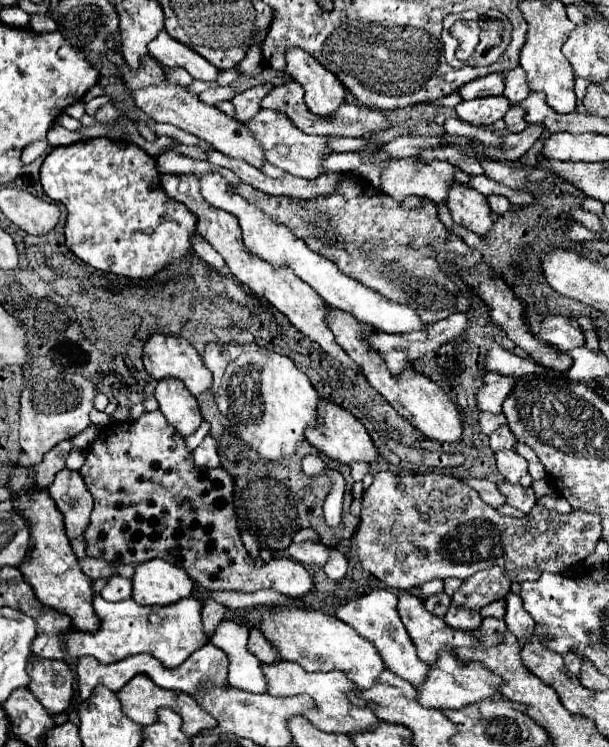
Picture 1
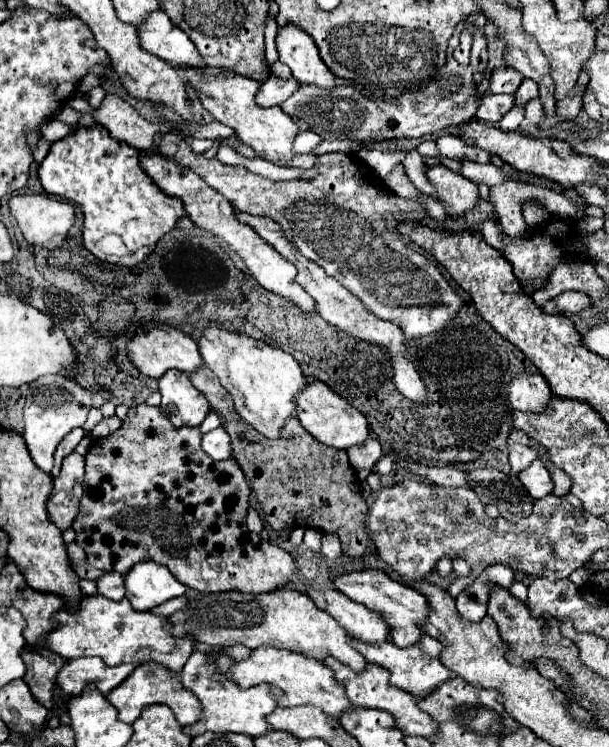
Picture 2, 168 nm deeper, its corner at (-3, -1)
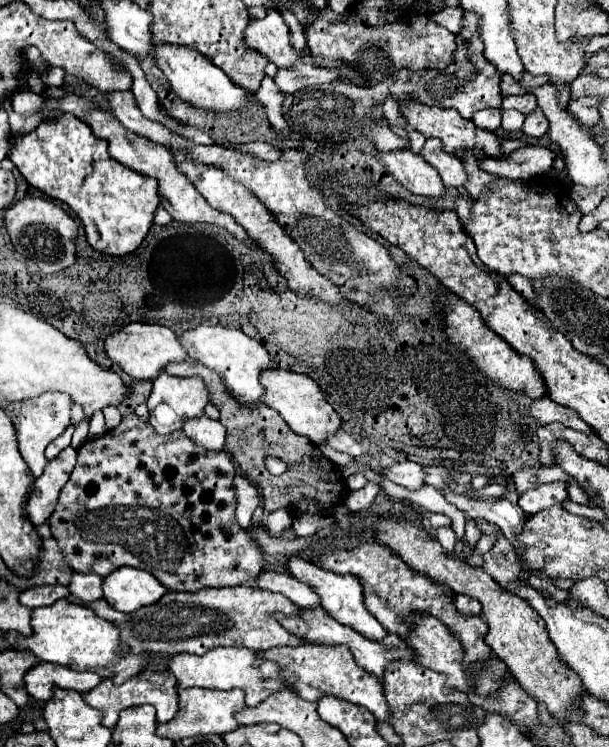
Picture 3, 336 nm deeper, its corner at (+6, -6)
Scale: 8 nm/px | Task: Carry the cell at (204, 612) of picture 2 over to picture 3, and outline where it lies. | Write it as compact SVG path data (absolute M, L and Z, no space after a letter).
M208 588L198 594L166 592L152 608L140 608L140 612L130 614L130 622L118 626L120 638L132 648L132 652L152 652L152 654L206 654L218 646L244 646L254 652L266 652L276 646L298 646L306 644L302 638L290 634L274 618L276 612L284 616L300 616L300 608L288 598L252 588Z

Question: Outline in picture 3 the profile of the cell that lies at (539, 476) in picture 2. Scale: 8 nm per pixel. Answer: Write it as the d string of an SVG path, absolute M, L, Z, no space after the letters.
M566 482L538 484L520 496L520 508L526 514L532 514L532 512L544 510L544 508L550 508L554 504L560 504L564 498L568 498Z

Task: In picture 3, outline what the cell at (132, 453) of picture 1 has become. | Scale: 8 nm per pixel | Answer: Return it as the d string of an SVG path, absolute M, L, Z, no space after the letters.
M126 414L116 428L108 430L100 438L90 438L88 442L84 442L78 448L76 468L74 468L68 484L60 492L60 504L56 506L52 520L48 520L48 526L54 534L54 538L58 540L58 546L64 554L66 564L72 566L74 572L98 574L104 578L122 566L130 566L130 568L138 568L138 570L146 570L146 572L154 574L172 592L200 592L204 588L220 588L220 586L254 586L260 572L264 572L264 552L250 538L250 534L240 528L240 524L236 520L234 476L236 476L236 468L234 468L228 452L224 452L224 450L214 452L214 454L204 452L204 448L192 444L192 440L188 440L182 430L176 430L168 436L160 436L154 432L154 428L148 420L142 420L136 414Z

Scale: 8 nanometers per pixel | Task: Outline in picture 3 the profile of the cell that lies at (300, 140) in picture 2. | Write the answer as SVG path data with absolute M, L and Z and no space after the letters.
M266 76L266 78L262 80L262 86L258 88L258 92L256 92L254 96L256 96L256 100L264 106L264 112L266 112L266 116L268 116L268 122L274 126L274 130L284 132L284 134L291 133L291 131L288 130L288 126L284 126L284 122L278 122L278 120L282 118L280 108L282 108L284 96L278 92L274 80Z

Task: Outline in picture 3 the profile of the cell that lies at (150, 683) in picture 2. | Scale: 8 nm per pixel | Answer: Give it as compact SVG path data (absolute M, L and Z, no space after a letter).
M144 670L140 676L124 682L124 684L114 684L112 680L102 680L92 692L84 694L86 702L92 708L98 708L102 712L102 724L106 728L114 728L118 722L118 716L124 708L130 706L142 706L142 704L150 704L156 708L156 718L158 722L170 722L176 712L178 712L178 692L176 692L176 678L172 672L164 670L164 672L154 672L154 670Z

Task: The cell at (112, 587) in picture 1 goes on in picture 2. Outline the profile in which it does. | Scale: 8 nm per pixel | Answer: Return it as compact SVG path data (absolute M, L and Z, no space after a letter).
M117 571L111 573L103 573L101 579L95 581L97 583L97 591L103 597L109 597L113 601L119 601L125 597L125 585L123 585L123 575Z

